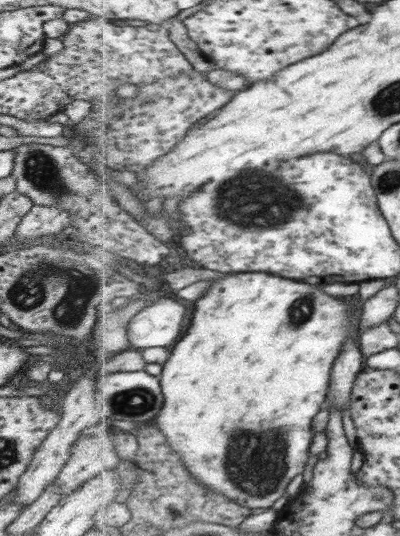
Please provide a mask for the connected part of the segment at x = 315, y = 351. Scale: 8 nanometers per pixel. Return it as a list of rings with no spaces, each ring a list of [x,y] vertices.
[[[248,272],[248,274],[230,274],[224,278],[210,280],[208,292],[194,301],[195,309],[191,318],[191,326],[186,334],[172,347],[171,357],[163,365],[159,378],[162,392],[165,396],[164,407],[153,421],[153,424],[168,438],[171,447],[182,457],[187,469],[197,480],[198,484],[206,485],[213,491],[224,493],[236,504],[246,508],[268,510],[285,496],[288,484],[304,472],[306,462],[310,460],[310,444],[315,434],[312,422],[316,414],[326,406],[329,398],[329,388],[332,384],[333,366],[347,340],[354,335],[358,337],[358,324],[361,320],[360,310],[352,306],[349,299],[326,294],[320,286],[312,286],[306,282],[284,280],[282,276],[264,274],[264,272]]]

